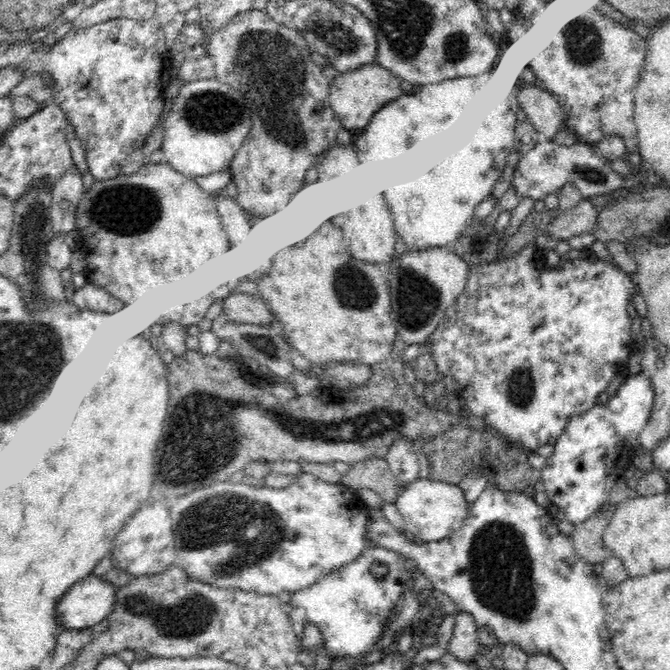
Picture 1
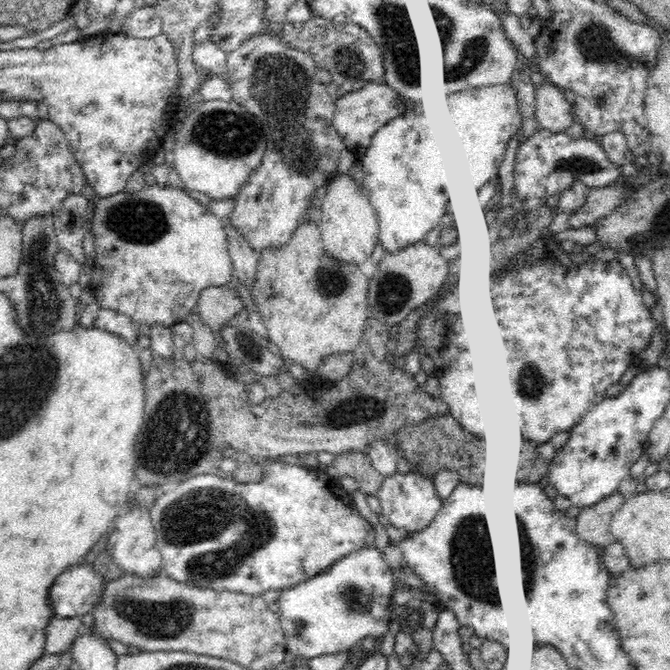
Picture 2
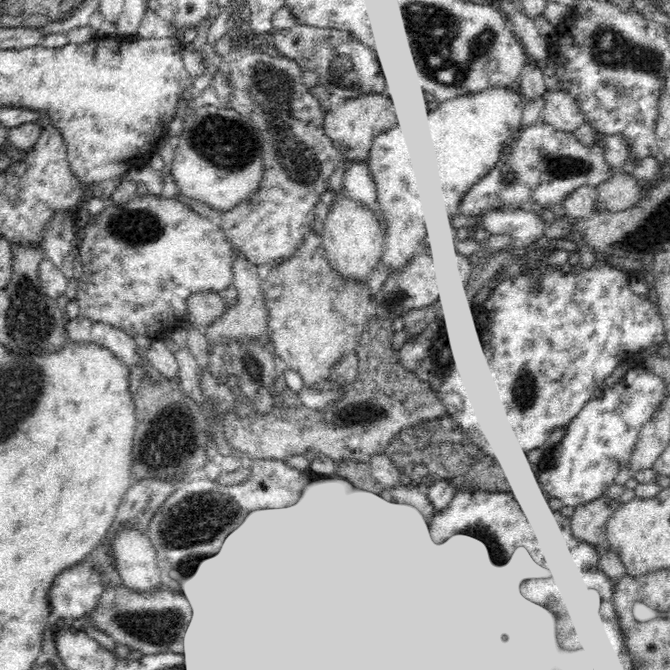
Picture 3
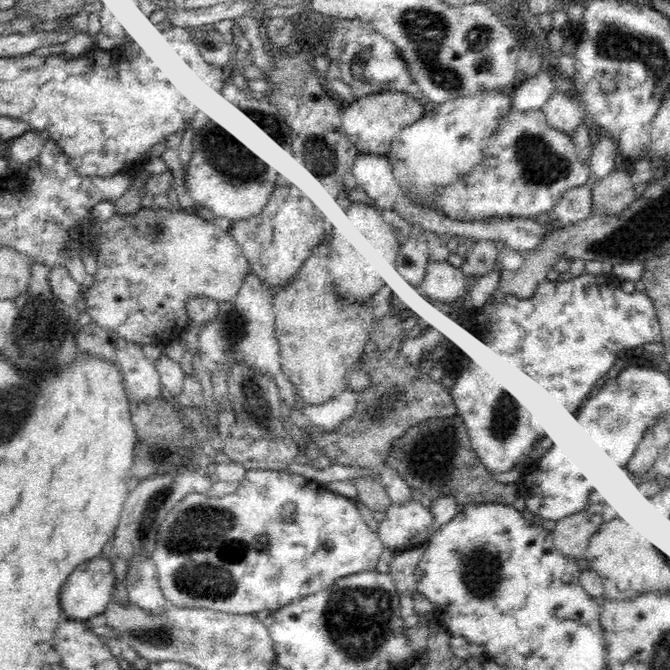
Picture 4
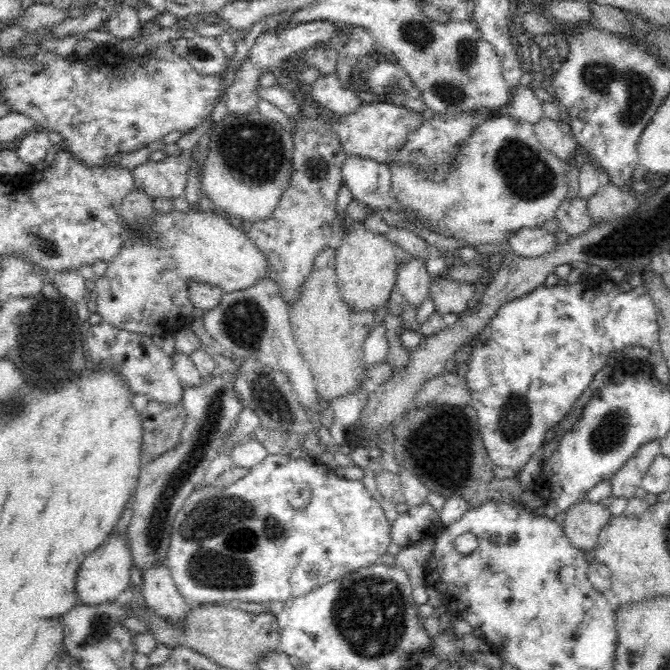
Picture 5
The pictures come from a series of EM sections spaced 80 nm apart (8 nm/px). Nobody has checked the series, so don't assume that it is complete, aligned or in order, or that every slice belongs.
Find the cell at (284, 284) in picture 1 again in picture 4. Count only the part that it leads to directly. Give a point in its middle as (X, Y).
(321, 341)

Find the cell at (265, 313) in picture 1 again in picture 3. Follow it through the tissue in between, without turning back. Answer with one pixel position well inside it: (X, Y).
(203, 307)

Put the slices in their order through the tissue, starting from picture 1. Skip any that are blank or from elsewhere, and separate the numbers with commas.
1, 2, 3, 4, 5

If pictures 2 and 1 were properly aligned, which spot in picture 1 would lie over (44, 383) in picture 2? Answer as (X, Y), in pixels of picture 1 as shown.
(43, 368)

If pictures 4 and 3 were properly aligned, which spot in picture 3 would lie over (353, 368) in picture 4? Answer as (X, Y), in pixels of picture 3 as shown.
(349, 362)

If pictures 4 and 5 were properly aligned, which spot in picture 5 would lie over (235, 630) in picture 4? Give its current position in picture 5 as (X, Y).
(247, 618)

